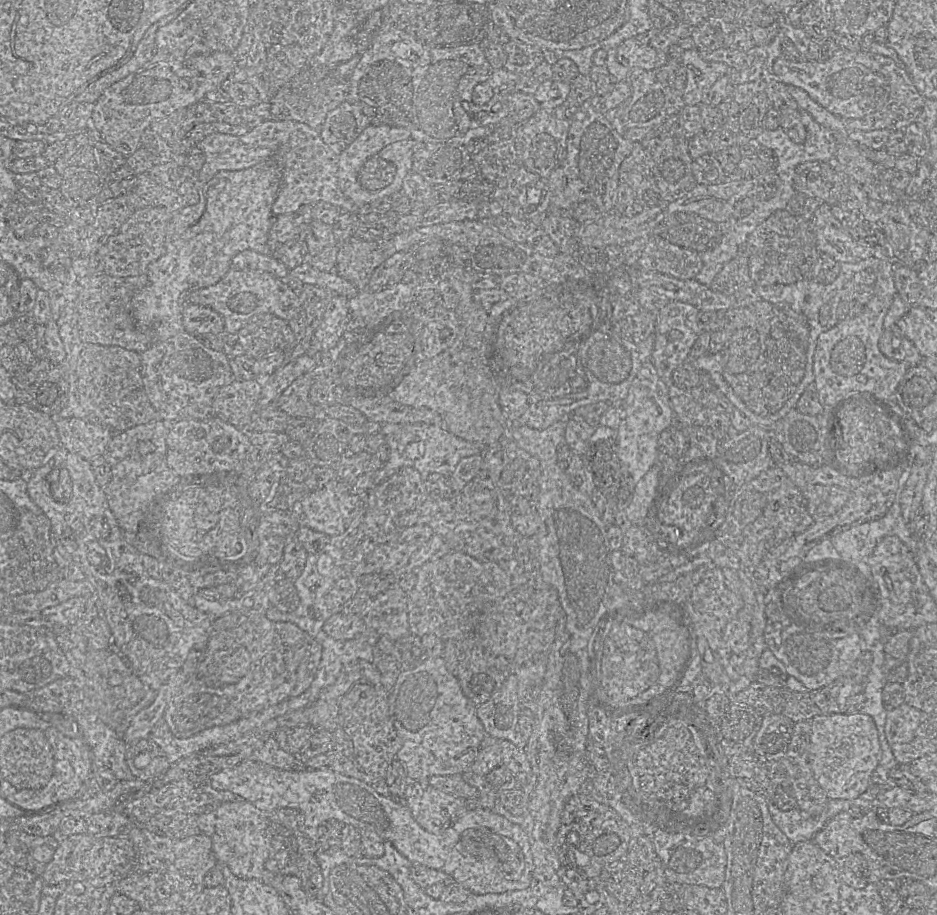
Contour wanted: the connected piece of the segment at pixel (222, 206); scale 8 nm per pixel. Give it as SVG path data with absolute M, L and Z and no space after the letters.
M273 160L243 170L220 171L203 185L198 185L200 199L197 204L183 206L171 214L165 237L165 253L148 266L148 284L136 289L131 300L136 327L149 334L152 345L185 332L182 318L188 296L196 290L218 283L230 270L232 259L239 252L253 250L273 256L268 246L268 237L276 217L272 213L272 205L277 197L280 182L281 173Z

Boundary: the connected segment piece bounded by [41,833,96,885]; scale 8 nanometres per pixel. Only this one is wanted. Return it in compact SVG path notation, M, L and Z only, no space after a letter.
M74 834L59 838L59 845L52 860L46 865L41 879L44 885L56 885L69 881L82 871L82 857L96 839L86 834Z

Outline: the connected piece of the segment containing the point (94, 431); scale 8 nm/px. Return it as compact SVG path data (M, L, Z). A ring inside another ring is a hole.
M52 417L60 437L60 445L86 460L104 455L115 432L107 426L80 418Z

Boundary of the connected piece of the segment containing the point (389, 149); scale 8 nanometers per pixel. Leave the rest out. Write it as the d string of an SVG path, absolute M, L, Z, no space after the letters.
M413 139L397 141L387 145L377 154L396 166L396 174L391 184L377 191L375 200L402 190L404 178L412 171L415 144Z

